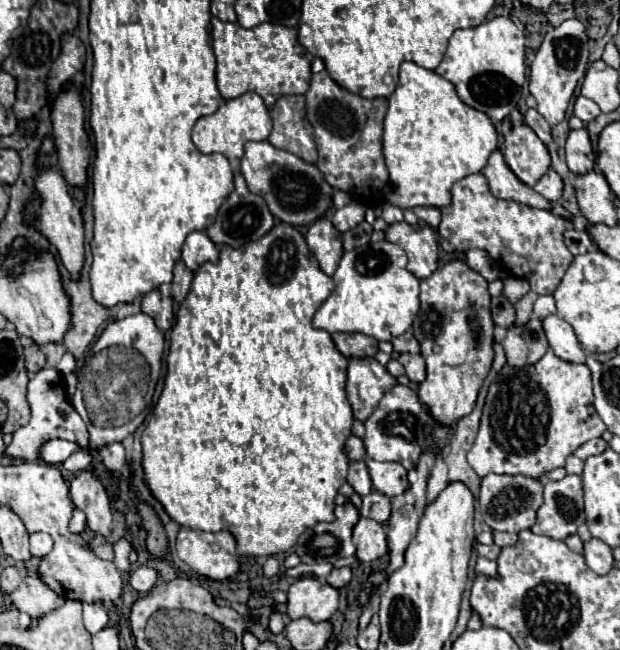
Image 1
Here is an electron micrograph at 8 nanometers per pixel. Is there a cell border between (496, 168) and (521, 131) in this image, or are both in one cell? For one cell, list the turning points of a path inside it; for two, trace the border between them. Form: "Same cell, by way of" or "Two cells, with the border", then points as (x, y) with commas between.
Two cells, with the border (501, 148), (505, 161), (512, 169), (512, 172), (524, 184), (533, 187)

